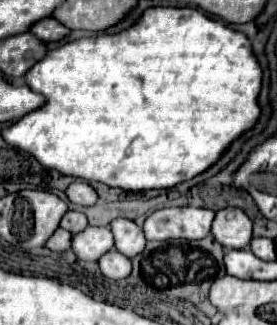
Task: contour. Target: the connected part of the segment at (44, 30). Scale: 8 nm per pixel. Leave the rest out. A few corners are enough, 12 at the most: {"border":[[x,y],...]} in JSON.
{"border":[[52,18],[30,26],[30,34],[44,42],[58,42],[70,30]]}

